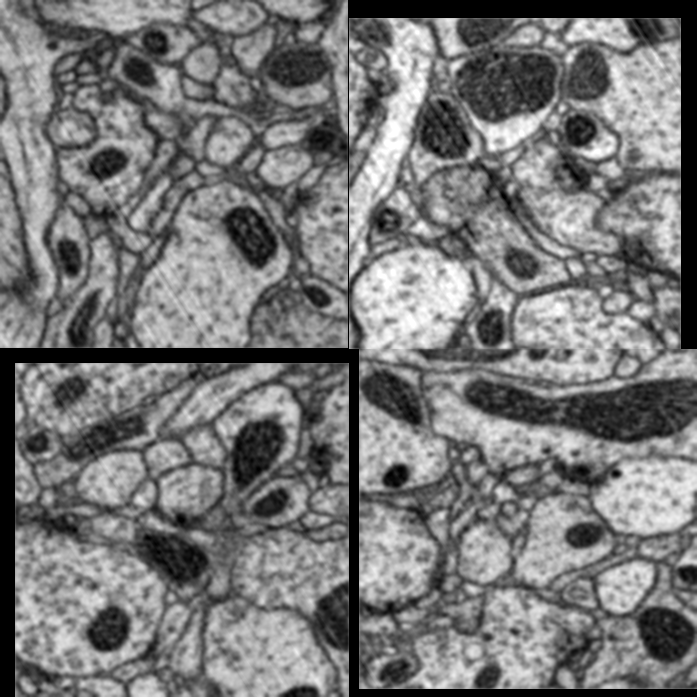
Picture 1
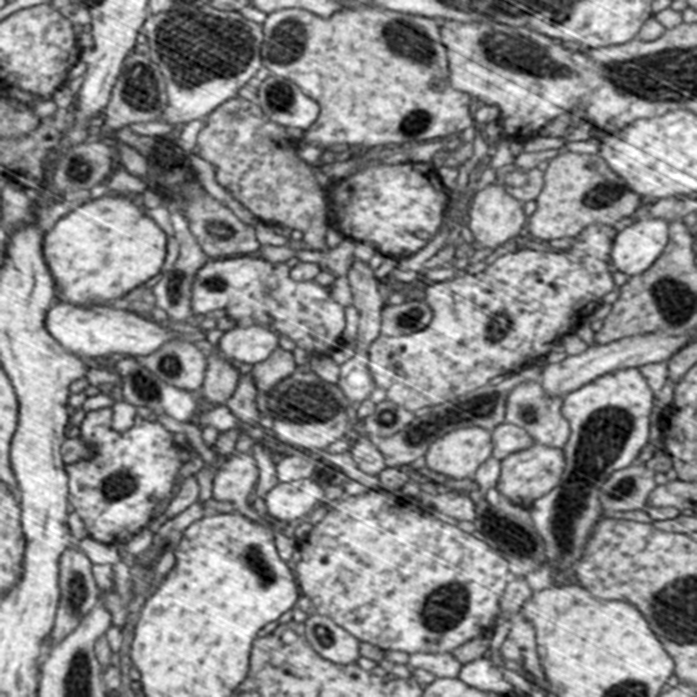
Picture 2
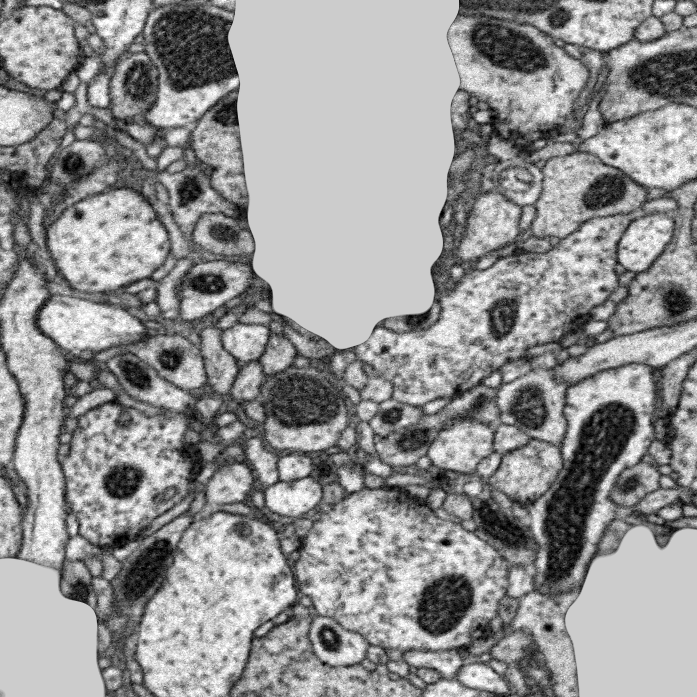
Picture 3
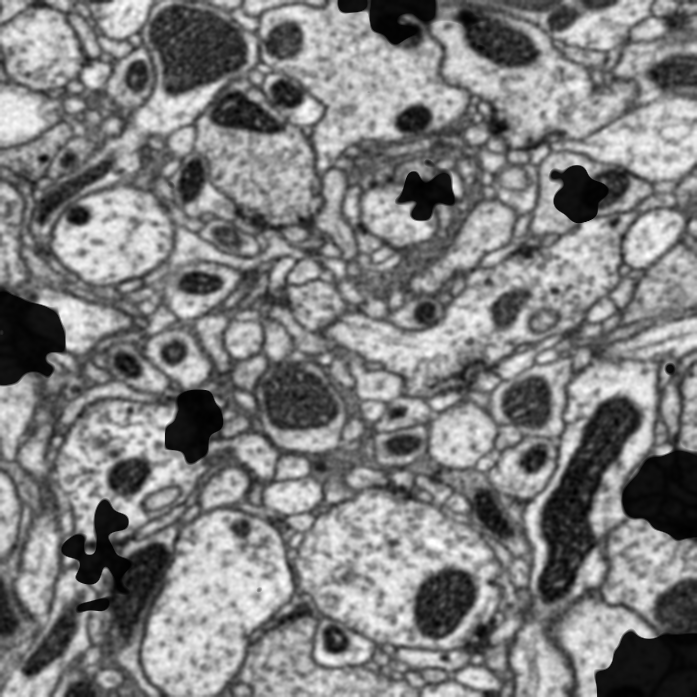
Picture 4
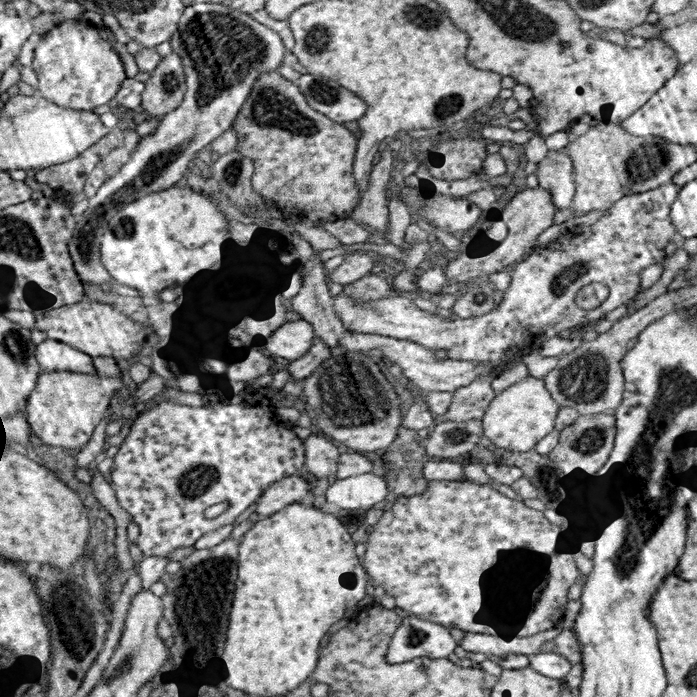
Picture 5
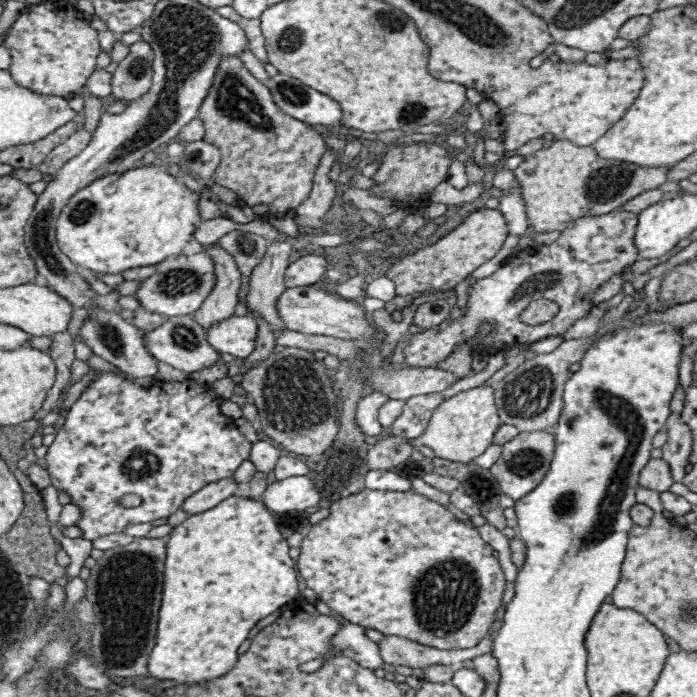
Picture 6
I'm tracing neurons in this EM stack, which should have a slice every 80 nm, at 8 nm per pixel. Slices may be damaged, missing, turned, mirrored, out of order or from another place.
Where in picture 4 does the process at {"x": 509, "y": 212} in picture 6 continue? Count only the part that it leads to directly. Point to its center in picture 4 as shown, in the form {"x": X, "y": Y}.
{"x": 523, "y": 201}

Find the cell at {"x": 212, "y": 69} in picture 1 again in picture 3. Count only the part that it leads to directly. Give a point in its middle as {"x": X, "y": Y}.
{"x": 220, "y": 370}

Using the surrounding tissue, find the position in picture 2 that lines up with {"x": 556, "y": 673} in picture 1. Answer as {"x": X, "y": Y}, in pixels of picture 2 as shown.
{"x": 563, "y": 333}

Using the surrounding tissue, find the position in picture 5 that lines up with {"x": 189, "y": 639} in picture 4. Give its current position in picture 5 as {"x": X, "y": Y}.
{"x": 264, "y": 644}

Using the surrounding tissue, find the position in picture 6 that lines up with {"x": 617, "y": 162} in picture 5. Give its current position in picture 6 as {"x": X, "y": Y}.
{"x": 577, "y": 185}

